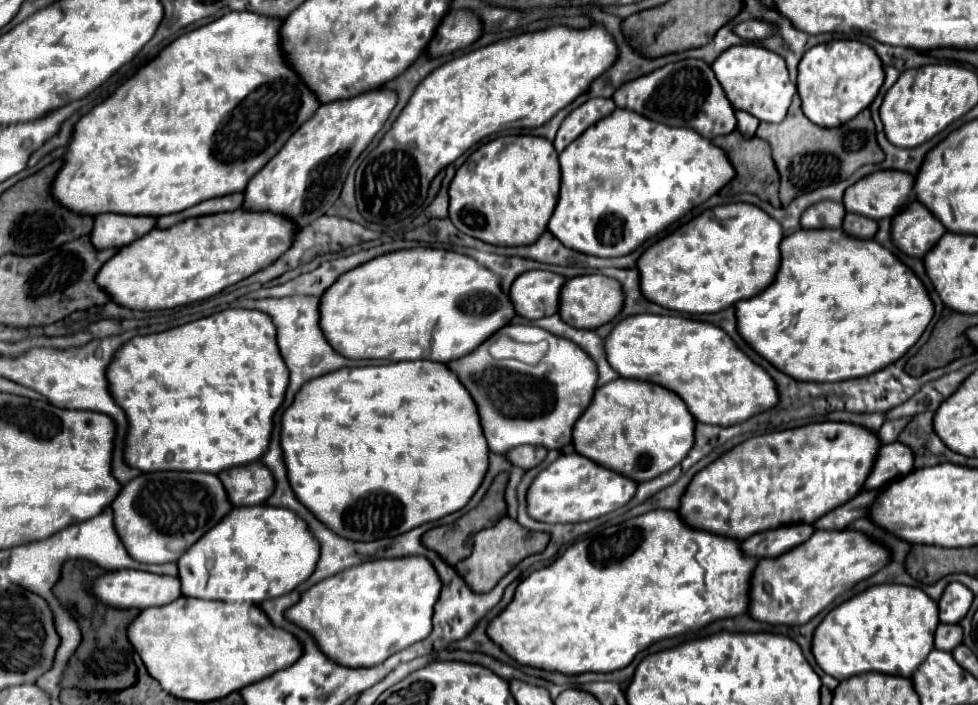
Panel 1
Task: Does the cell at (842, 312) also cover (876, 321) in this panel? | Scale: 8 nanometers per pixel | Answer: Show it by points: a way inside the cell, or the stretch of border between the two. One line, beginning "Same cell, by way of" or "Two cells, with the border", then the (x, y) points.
Same cell, by way of (857, 313)

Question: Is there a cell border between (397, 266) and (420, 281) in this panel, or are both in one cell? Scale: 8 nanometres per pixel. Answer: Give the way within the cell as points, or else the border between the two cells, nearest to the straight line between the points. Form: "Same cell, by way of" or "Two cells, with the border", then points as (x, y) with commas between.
Same cell, by way of (406, 278)

